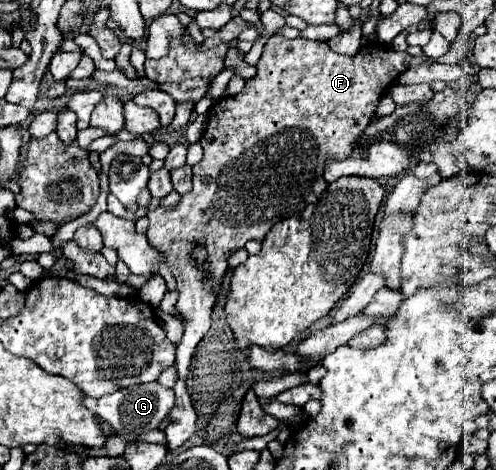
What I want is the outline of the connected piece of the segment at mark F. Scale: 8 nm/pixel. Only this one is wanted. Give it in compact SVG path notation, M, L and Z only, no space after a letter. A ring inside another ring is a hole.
M271 36L257 62L257 76L245 82L243 92L221 98L209 108L209 124L201 138L205 154L203 160L193 166L191 192L181 196L175 208L167 210L159 206L147 214L147 240L153 244L153 248L167 256L168 266L177 280L179 300L175 310L183 318L183 338L177 344L175 368L181 380L189 378L189 364L195 348L209 332L211 310L216 303L221 280L229 268L229 254L233 250L245 248L245 242L249 240L261 242L273 224L301 212L307 204L321 196L321 192L327 188L327 182L323 180L325 156L345 156L345 152L353 150L355 138L371 120L381 94L393 86L397 76L415 64L423 64L423 58L409 56L407 52L395 52L381 42L363 46L355 56L341 56L333 52L323 40L287 40L283 36ZM193 240L201 240L207 246L208 257L205 262L209 263L209 268L199 268L193 262Z

